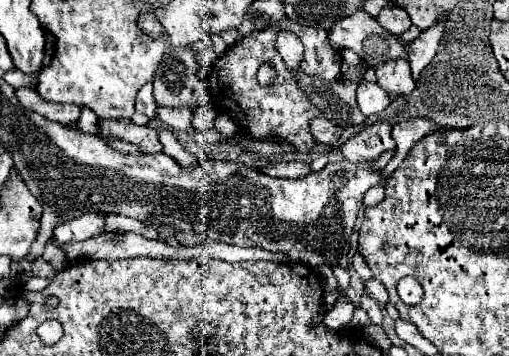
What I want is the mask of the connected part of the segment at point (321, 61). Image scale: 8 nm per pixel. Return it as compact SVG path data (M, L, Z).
M283 20L285 30L297 34L305 46L305 58L301 70L309 76L319 76L323 80L339 80L341 78L341 54L329 46L327 32L323 28L303 26L293 20Z

